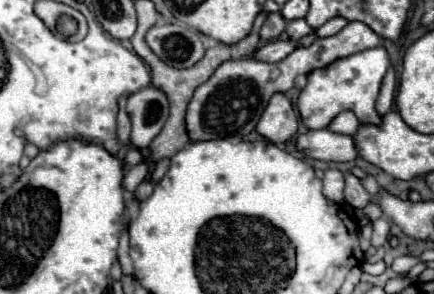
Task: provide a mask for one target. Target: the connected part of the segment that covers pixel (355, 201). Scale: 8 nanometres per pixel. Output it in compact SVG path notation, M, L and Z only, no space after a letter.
M346 172L344 178L346 178L344 200L346 200L352 208L364 208L364 206L368 206L368 202L370 202L370 194L364 190L362 182L360 182L352 172Z

